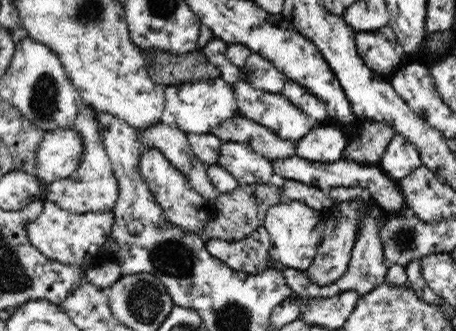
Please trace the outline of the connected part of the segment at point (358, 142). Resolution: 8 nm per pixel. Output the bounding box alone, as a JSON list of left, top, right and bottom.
[344,121,395,165]

